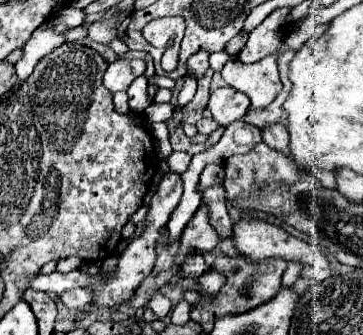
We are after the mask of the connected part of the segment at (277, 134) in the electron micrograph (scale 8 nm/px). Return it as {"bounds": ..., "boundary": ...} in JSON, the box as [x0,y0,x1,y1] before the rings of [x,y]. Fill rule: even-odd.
{"bounds":[261,123,289,155],"boundary":[[[273,123],[273,125],[263,127],[261,131],[263,131],[263,141],[265,141],[269,147],[281,151],[283,155],[289,155],[289,133],[287,133],[285,125]]]}

